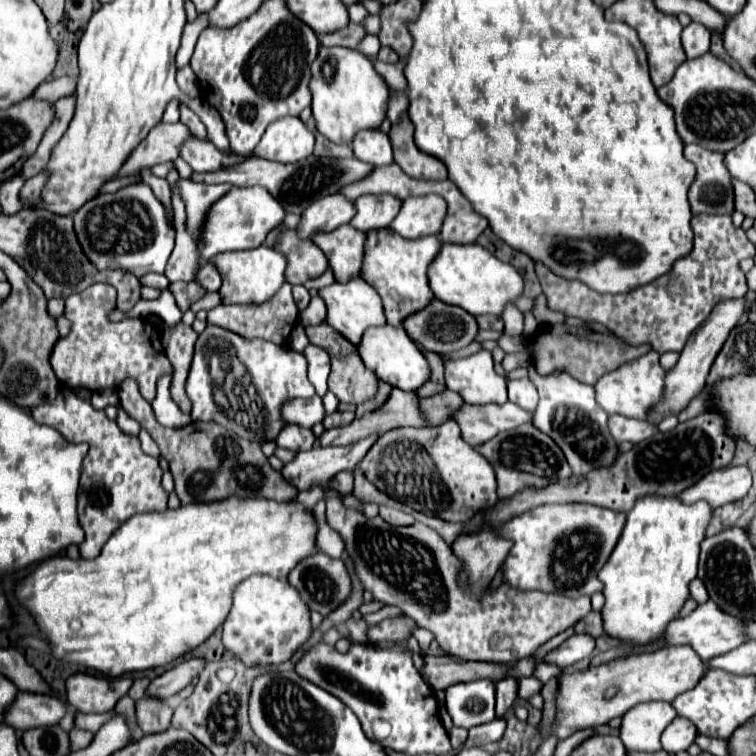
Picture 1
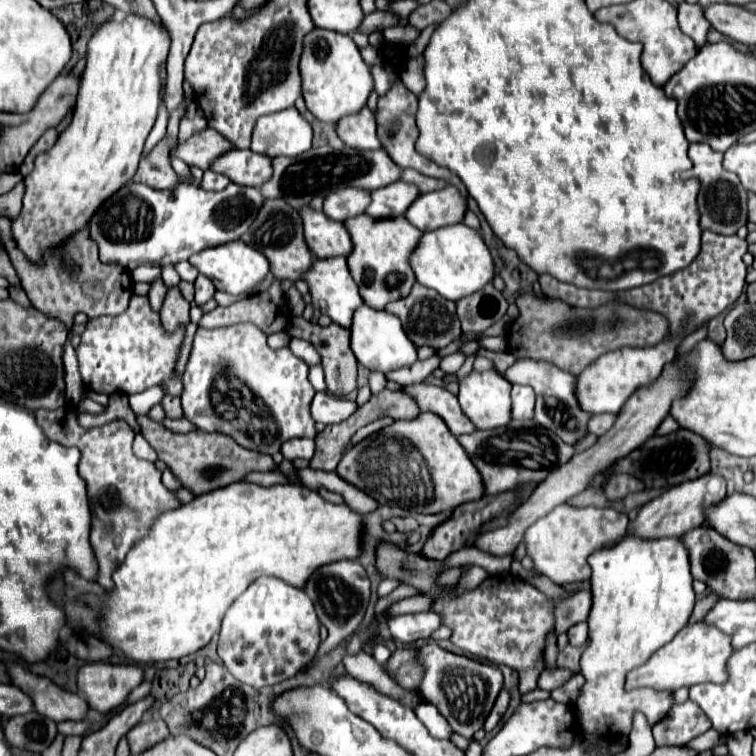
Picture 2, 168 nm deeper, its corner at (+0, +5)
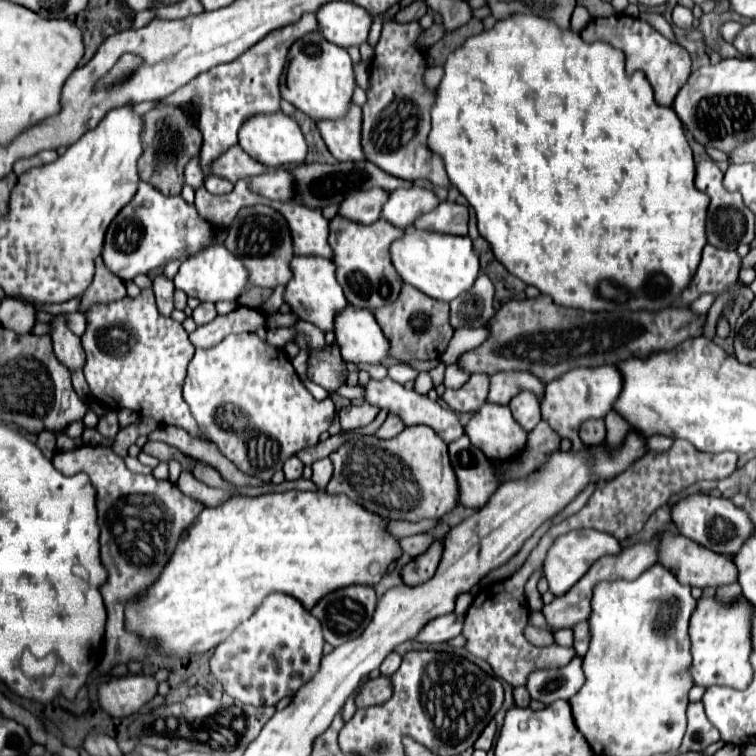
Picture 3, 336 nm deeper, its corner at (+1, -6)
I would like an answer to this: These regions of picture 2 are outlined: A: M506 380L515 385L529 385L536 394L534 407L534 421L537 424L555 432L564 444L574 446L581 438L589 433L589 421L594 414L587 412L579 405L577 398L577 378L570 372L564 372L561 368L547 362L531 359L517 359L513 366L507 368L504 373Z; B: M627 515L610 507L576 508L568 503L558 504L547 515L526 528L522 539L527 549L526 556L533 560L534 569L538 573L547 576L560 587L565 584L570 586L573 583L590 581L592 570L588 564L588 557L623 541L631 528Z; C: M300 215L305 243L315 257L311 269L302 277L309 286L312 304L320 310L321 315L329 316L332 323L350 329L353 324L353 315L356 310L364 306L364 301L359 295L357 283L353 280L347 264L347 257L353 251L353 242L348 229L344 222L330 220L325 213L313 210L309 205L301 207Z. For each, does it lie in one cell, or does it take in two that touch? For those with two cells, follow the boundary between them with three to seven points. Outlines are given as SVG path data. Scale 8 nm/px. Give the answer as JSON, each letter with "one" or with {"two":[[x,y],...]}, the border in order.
{"A":"one","B":"one","C":{"two":[[346,257],[336,255],[333,258],[315,258]]}}

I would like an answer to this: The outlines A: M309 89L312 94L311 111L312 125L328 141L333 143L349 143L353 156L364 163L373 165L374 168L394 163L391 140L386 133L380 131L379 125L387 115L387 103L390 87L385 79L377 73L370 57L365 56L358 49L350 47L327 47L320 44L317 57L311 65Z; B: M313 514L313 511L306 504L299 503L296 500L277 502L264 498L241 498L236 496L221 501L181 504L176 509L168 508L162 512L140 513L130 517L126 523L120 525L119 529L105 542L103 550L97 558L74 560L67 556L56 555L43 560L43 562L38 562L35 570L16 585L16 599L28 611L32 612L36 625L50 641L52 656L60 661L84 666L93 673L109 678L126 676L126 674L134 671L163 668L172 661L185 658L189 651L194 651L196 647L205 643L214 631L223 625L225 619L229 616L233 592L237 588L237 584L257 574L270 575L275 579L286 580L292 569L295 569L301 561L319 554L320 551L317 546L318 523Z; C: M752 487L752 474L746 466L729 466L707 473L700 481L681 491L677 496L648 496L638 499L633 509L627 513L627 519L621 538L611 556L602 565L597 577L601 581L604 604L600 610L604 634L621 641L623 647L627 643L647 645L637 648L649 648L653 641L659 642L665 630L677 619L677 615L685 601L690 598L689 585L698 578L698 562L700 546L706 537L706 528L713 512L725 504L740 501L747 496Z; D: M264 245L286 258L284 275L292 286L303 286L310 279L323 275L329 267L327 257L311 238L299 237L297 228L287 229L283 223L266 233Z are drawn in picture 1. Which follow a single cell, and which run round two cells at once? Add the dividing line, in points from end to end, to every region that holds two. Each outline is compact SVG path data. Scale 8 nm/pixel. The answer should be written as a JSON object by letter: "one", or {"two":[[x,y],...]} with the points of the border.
{"A":{"two":[[377,128],[359,130],[349,143]]},"B":"one","C":{"two":[[675,496],[685,504],[702,499],[705,500],[712,512]]},"D":"one"}

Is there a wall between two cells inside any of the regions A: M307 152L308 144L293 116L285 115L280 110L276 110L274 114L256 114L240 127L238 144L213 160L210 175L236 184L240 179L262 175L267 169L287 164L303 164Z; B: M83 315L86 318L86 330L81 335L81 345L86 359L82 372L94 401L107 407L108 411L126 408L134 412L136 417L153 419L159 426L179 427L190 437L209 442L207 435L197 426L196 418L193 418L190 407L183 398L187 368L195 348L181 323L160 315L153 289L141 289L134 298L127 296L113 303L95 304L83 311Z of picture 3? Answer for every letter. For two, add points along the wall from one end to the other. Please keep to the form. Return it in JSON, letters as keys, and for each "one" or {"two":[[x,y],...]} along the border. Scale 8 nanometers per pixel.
{"A":{"two":[[237,145],[252,157],[267,168]]},"B":"one"}

